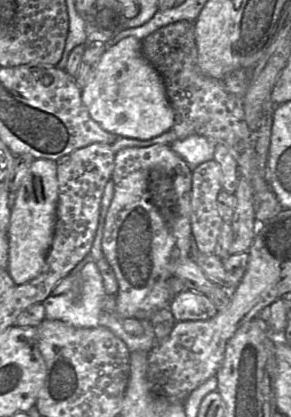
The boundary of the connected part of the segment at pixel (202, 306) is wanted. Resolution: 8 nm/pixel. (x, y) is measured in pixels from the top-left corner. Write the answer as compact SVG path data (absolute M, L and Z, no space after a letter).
M190 289L174 296L169 309L176 322L208 320L218 313L208 296Z

